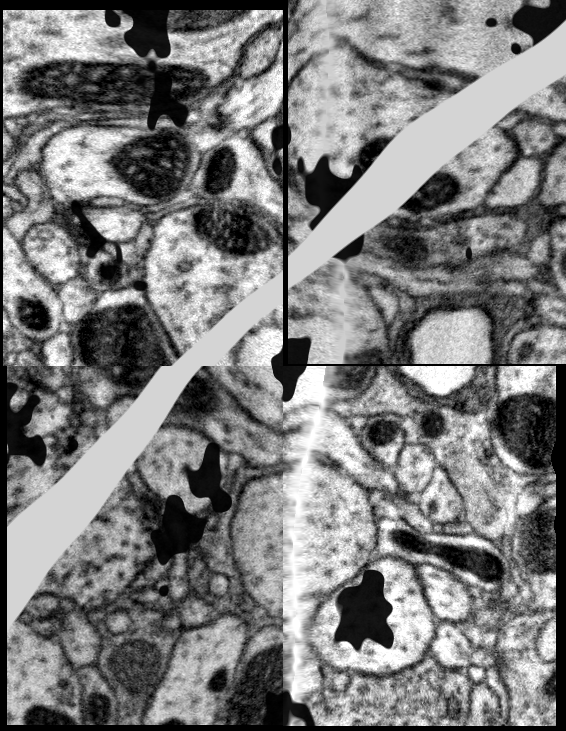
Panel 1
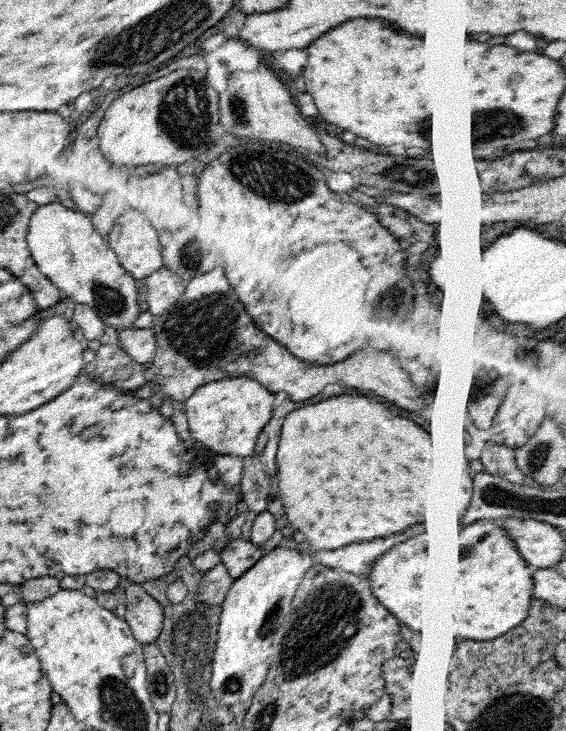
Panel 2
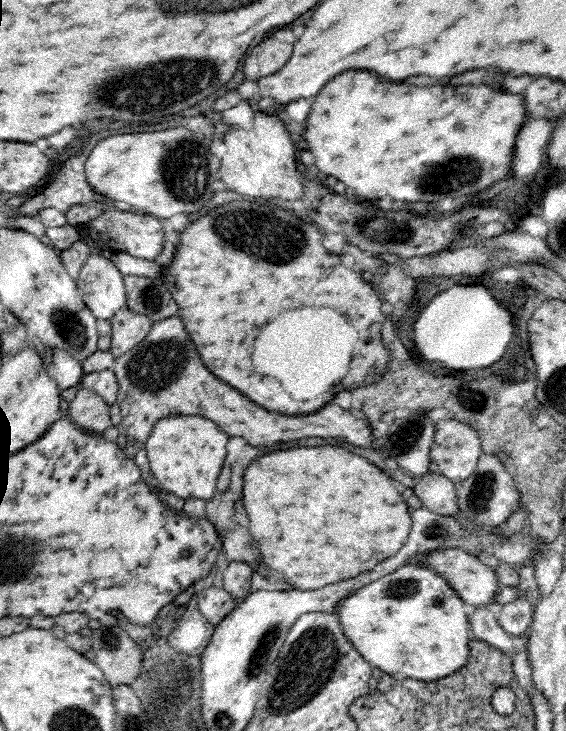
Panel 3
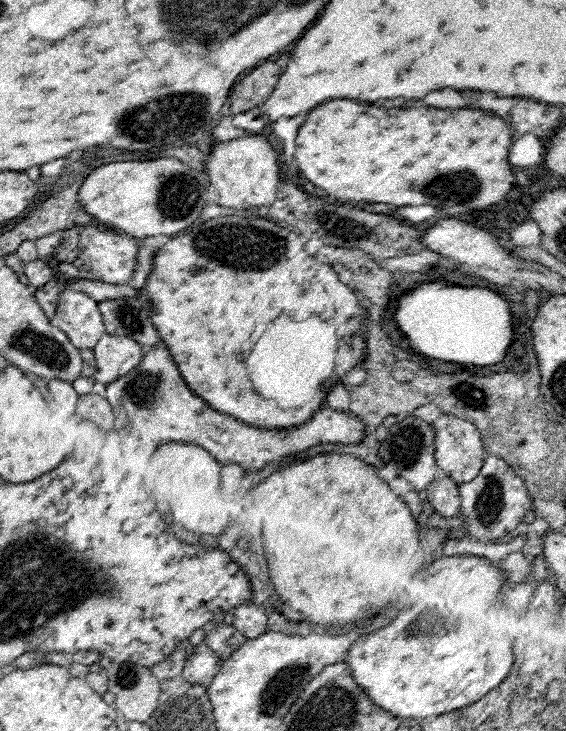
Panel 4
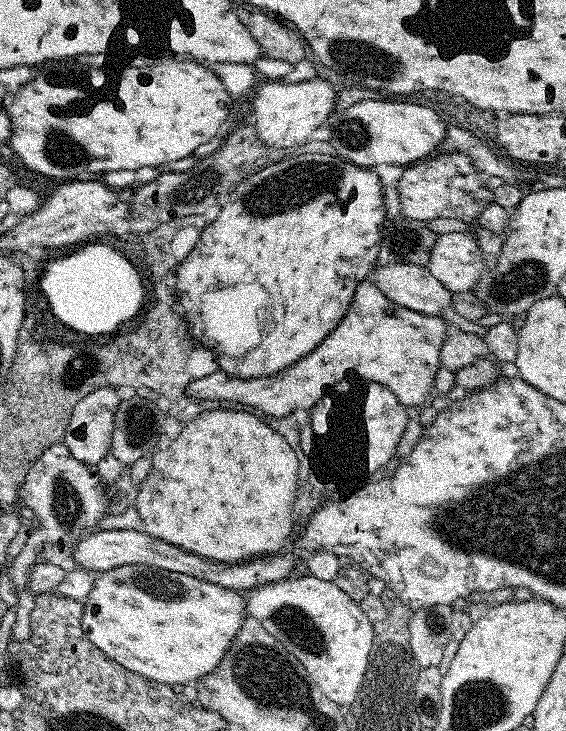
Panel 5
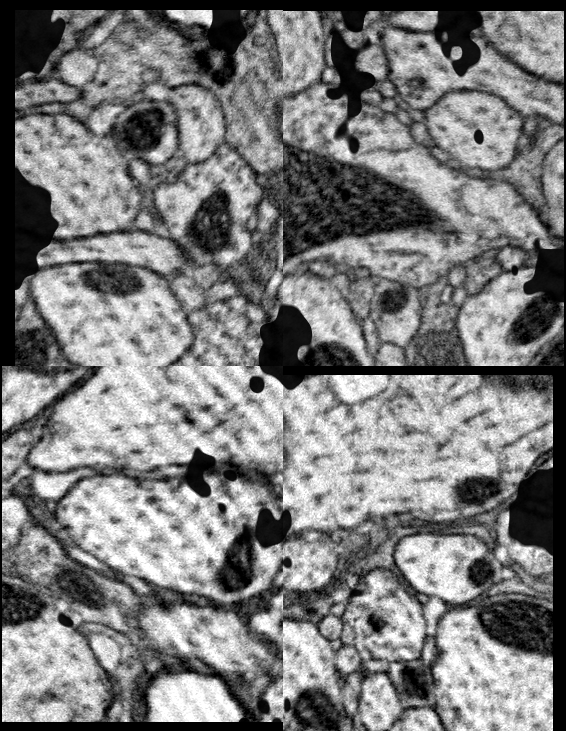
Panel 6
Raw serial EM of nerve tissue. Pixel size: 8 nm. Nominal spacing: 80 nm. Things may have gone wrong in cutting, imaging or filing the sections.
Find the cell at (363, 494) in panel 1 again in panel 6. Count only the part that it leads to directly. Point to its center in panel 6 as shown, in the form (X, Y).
(47, 176)

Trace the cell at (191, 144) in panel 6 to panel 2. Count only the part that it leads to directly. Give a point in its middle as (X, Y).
(520, 414)

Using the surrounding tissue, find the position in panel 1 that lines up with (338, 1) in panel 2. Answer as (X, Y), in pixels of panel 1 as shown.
(306, 40)

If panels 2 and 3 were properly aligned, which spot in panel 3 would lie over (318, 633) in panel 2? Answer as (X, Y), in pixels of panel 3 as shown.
(306, 672)

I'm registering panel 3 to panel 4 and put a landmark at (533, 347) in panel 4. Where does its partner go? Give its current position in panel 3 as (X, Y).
(523, 345)

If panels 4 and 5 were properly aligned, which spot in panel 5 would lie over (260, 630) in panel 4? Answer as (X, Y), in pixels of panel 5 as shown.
(310, 574)

